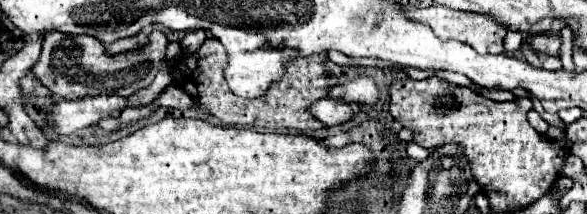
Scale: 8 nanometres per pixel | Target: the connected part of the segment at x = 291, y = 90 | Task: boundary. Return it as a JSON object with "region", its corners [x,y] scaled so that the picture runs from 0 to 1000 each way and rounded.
{"region":[[[351,182],[351,201],[330,238],[330,248],[313,248],[303,257],[293,294],[290,294],[290,332],[296,360],[296,388],[307,397],[313,425],[320,425],[320,444],[327,453],[327,500],[334,519],[358,519],[358,537],[366,542],[383,584],[402,593],[453,593],[453,603],[511,603],[511,612],[538,612],[538,603],[552,603],[555,584],[549,565],[542,565],[532,528],[528,528],[528,491],[542,463],[555,463],[559,425],[576,397],[576,360],[586,350],[586,332],[569,304],[559,276],[559,248],[535,248],[528,266],[508,276],[504,294],[497,294],[494,313],[487,313],[487,350],[477,388],[470,388],[470,407],[463,407],[453,444],[440,453],[440,463],[412,463],[402,453],[392,416],[388,388],[382,379],[382,322],[388,304],[388,257],[382,238],[382,220],[371,201],[371,182]]]}

